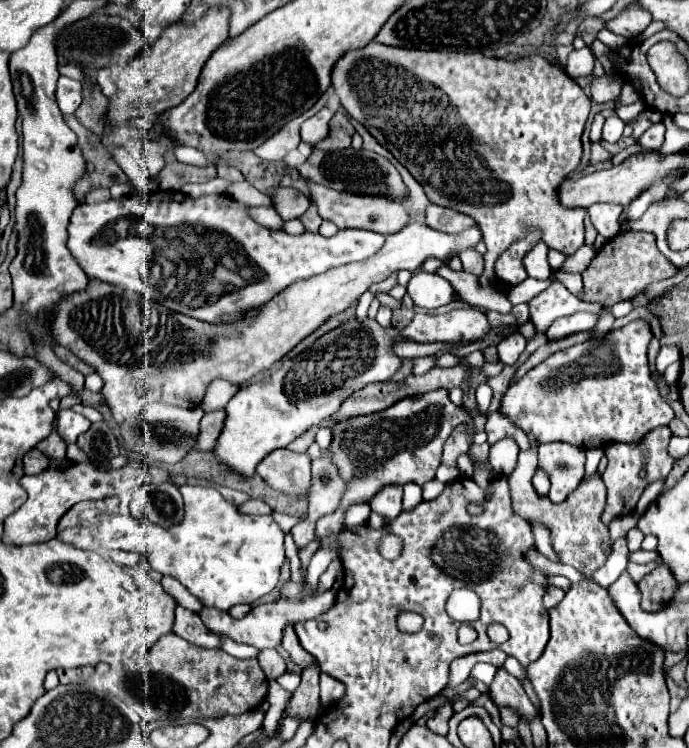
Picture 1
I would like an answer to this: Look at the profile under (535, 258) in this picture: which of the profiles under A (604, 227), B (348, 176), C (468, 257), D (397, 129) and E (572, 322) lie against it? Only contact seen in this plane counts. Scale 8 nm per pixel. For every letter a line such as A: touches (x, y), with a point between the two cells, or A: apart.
A: apart
B: apart
C: apart
D: touches (545, 243)
E: apart

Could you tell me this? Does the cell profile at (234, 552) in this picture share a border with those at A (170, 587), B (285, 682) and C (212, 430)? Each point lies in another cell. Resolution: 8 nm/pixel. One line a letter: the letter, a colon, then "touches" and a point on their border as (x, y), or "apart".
A: touches (184, 586)
B: apart
C: apart

